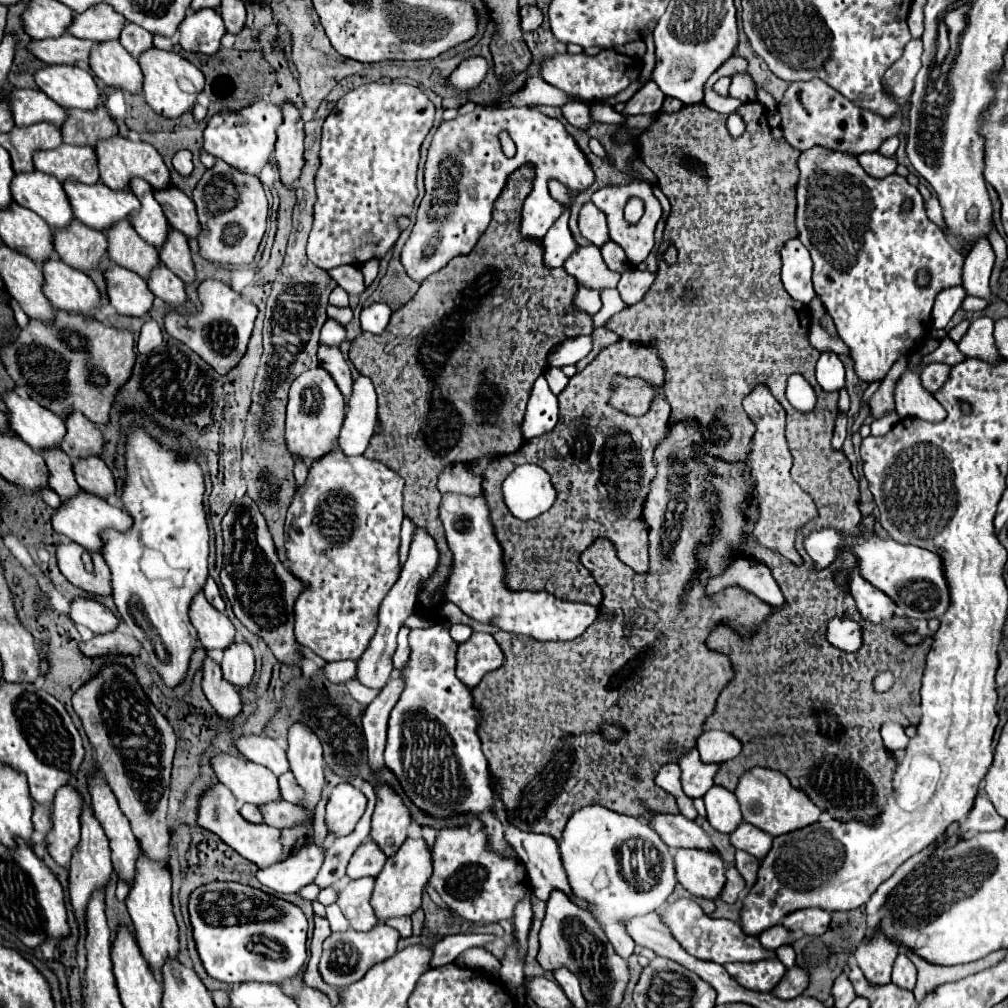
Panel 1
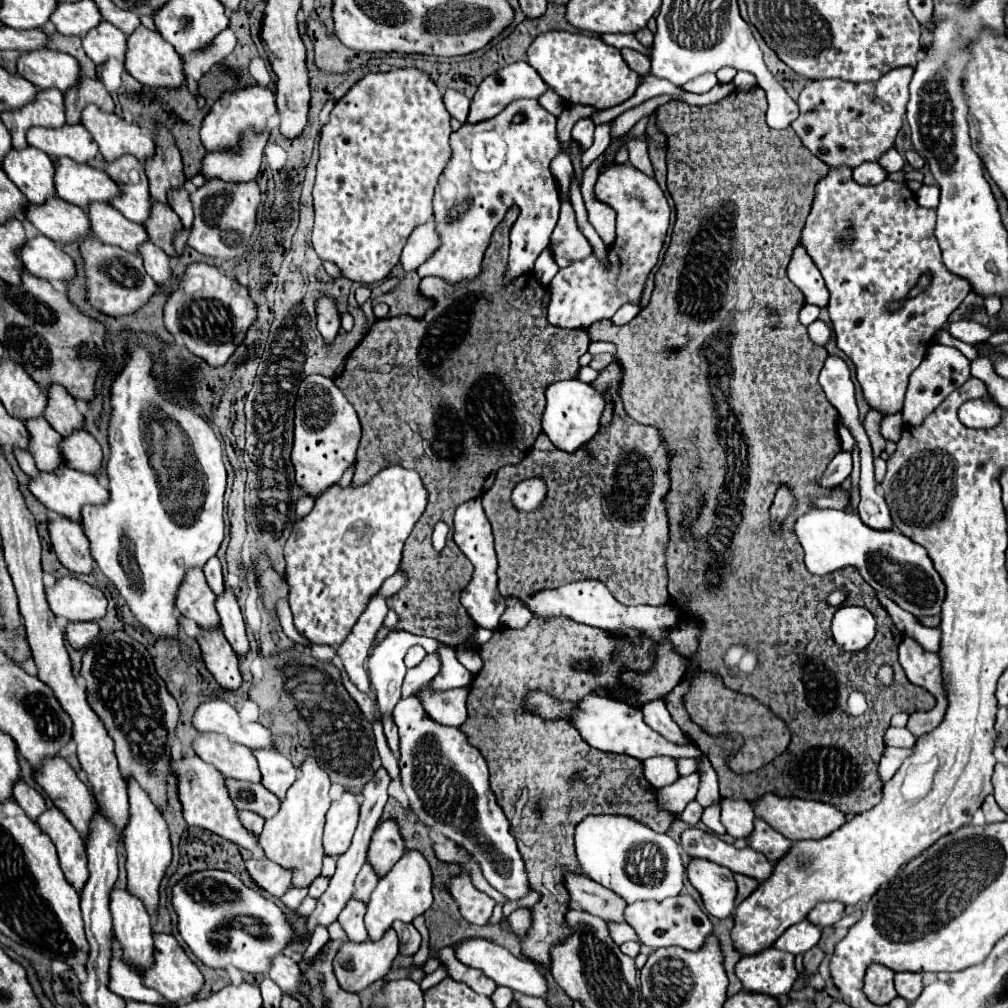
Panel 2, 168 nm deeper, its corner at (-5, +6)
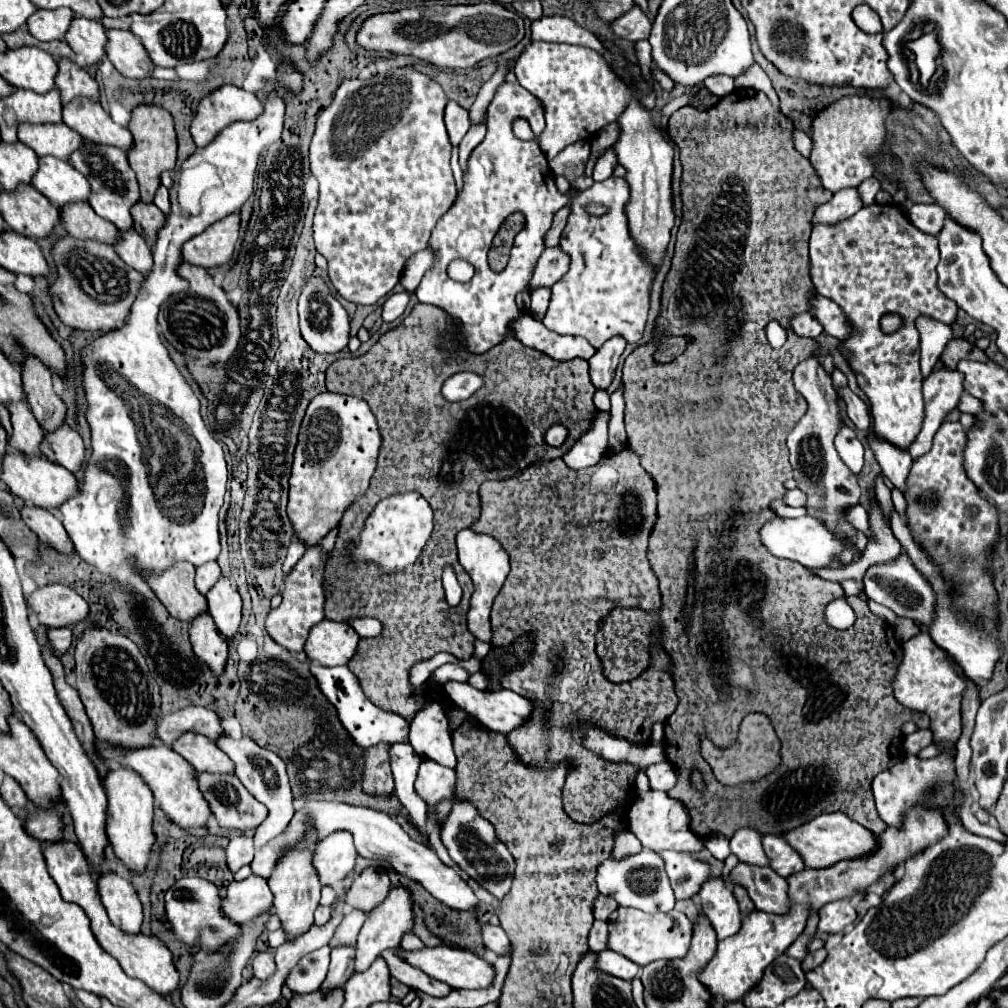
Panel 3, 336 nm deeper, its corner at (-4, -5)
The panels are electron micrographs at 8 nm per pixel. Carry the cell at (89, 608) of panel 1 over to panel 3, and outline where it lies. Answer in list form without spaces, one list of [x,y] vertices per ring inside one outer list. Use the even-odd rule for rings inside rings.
[[[67,585],[41,587],[27,595],[27,605],[47,627],[71,627],[89,617],[89,603]]]

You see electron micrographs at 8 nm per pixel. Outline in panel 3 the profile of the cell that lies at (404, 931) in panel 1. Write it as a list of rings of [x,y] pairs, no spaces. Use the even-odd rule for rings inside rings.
[[[397,949],[383,951],[381,957],[385,957],[385,961],[387,961],[387,965],[389,965],[389,971],[391,971],[391,977],[399,979],[401,983],[405,983],[405,985],[409,985],[409,987],[413,987],[413,989],[417,989],[417,991],[421,991],[421,993],[427,993],[427,995],[431,995],[431,997],[445,997],[445,995],[451,991],[449,985],[445,985],[445,983],[429,977],[429,975],[423,973],[419,967],[409,965],[409,963],[397,953]]]

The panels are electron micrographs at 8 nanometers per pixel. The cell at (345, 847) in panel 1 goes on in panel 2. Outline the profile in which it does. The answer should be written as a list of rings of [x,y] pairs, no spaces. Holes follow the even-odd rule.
[[[320,876],[320,878],[316,878],[314,882],[312,882],[312,886],[310,886],[310,890],[308,890],[308,896],[310,898],[314,898],[314,900],[318,900],[322,894],[324,894],[324,890],[326,890],[326,886],[328,886],[328,880],[324,878],[324,876]]]

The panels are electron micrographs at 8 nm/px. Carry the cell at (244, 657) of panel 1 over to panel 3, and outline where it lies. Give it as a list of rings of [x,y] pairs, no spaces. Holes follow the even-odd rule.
[[[221,577],[221,581],[215,583],[205,597],[209,601],[209,613],[217,629],[227,639],[233,639],[241,625],[241,597],[237,593],[237,587],[231,579]]]

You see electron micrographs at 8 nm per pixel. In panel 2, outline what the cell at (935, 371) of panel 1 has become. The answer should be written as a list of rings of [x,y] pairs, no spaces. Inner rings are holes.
[[[932,344],[926,352],[926,360],[922,360],[922,364],[910,374],[904,412],[902,412],[904,424],[910,426],[922,424],[922,420],[926,420],[926,416],[930,416],[930,412],[934,412],[934,408],[938,408],[938,404],[942,404],[942,400],[958,386],[962,386],[968,378],[970,378],[970,362],[966,360],[966,356],[962,356],[956,348]]]

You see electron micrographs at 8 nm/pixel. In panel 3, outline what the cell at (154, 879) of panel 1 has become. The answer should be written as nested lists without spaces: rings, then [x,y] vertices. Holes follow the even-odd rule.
[[[129,767],[111,769],[103,781],[109,799],[109,841],[115,855],[133,875],[143,875],[155,845],[153,833],[153,793],[145,781]]]

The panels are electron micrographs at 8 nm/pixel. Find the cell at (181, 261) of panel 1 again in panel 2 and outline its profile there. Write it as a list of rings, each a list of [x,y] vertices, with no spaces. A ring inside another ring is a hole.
[[[152,202],[150,216],[148,216],[146,224],[142,224],[142,226],[144,226],[150,242],[154,242],[158,248],[162,248],[168,256],[174,256],[172,236],[180,228],[180,218],[168,204]]]

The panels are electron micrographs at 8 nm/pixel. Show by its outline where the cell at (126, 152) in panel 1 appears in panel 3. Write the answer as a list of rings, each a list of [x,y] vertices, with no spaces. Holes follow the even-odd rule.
[[[73,99],[73,103],[65,105],[63,123],[87,139],[117,147],[123,153],[129,153],[135,147],[133,135],[127,131],[127,127],[117,125],[99,103],[89,99]]]

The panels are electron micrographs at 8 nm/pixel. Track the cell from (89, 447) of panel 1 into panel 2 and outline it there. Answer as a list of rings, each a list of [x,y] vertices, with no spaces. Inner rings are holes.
[[[60,384],[48,388],[48,404],[46,404],[44,418],[64,438],[70,436],[72,430],[84,426],[84,416],[78,412],[74,398]]]

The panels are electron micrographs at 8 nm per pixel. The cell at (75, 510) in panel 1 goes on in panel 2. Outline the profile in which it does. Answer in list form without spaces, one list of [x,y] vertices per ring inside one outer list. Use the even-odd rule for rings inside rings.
[[[62,466],[58,468],[58,472],[40,472],[40,476],[30,478],[28,482],[28,490],[52,512],[58,512],[70,520],[80,520],[80,510],[84,504],[104,504],[108,498],[106,488],[102,488],[96,480],[96,476],[86,474],[86,472],[78,472],[70,466]]]

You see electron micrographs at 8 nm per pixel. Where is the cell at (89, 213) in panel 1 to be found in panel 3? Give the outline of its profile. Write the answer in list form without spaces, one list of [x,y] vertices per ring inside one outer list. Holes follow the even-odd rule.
[[[55,157],[39,159],[41,171],[33,177],[35,189],[39,189],[55,207],[63,207],[67,203],[89,201],[91,187],[85,175],[73,169],[71,163],[65,163]]]

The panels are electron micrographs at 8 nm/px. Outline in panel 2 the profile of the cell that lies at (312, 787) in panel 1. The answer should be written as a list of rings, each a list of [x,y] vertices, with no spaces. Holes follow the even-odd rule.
[[[306,758],[300,768],[300,778],[288,790],[278,814],[266,820],[264,830],[260,834],[260,846],[264,848],[266,856],[278,866],[292,872],[292,888],[308,888],[320,876],[324,858],[322,830],[326,812],[330,808],[328,790],[330,778],[326,776],[326,772],[314,758]]]

